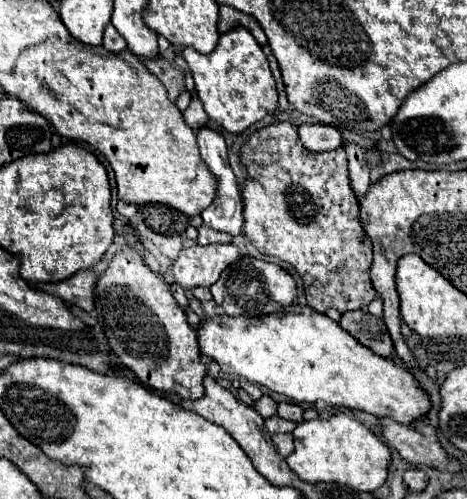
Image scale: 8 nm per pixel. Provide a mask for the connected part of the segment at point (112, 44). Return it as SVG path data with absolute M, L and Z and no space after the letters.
M107 26L105 34L103 34L103 48L109 50L109 52L121 52L121 50L127 48L127 44L113 26Z

